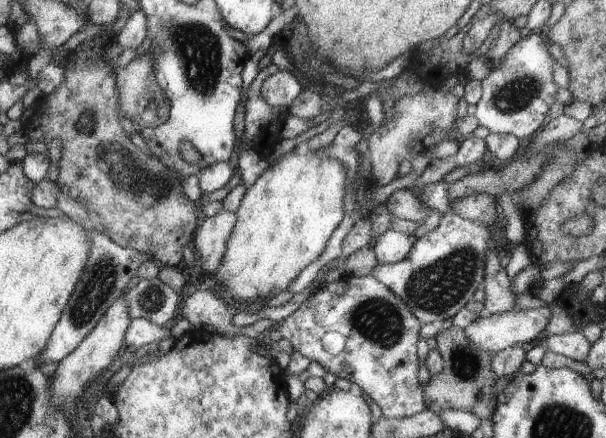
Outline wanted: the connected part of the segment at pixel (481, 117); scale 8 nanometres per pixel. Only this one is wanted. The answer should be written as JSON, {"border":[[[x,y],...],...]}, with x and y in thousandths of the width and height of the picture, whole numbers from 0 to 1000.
{"border":[[[899,68],[881,73],[875,82],[868,82],[868,87],[861,87],[855,100],[848,100],[840,110],[842,119],[832,128],[828,146],[812,160],[809,174],[802,174],[795,183],[795,224],[785,237],[785,258],[782,263],[790,288],[804,292],[809,304],[848,308],[858,322],[878,311],[884,297],[894,292],[894,279],[901,274],[911,237],[917,233],[917,210],[921,210],[921,196],[911,183],[914,132],[904,119],[904,100],[908,100],[908,91],[904,91]]]}

